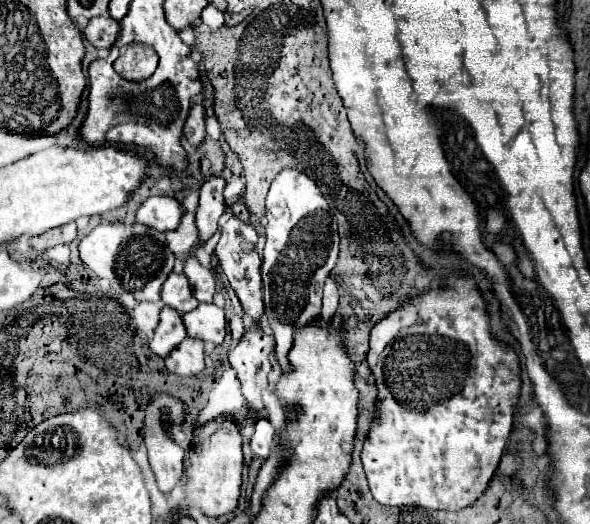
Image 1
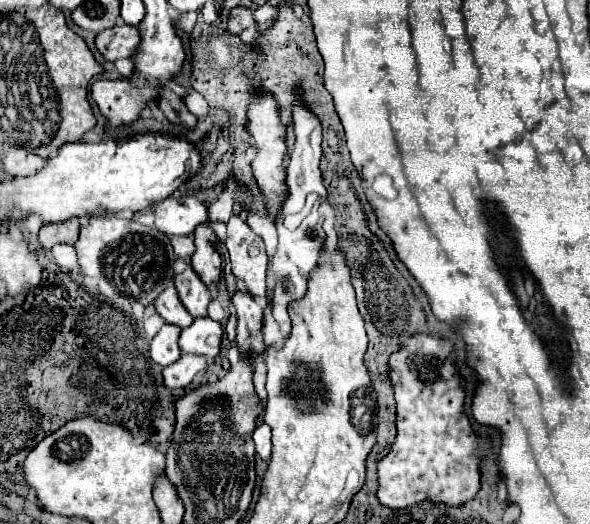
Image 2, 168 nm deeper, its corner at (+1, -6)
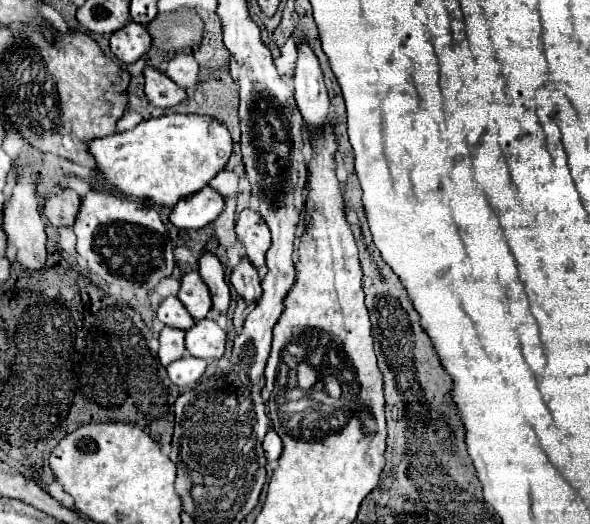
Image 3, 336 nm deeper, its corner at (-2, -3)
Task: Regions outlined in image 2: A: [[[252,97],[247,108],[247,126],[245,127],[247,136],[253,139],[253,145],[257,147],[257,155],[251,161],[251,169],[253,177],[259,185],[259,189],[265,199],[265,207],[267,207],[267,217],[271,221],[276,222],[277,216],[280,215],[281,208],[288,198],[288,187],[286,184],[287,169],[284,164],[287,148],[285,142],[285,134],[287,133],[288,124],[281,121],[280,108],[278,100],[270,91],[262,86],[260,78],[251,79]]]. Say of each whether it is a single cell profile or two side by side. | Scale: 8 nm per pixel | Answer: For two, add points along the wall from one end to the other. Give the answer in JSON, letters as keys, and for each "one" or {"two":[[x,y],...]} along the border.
{"A":"one"}

